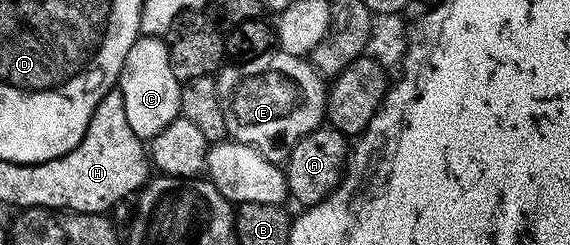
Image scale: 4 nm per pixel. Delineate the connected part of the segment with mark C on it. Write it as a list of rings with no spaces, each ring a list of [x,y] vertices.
[[[139,36],[132,48],[128,48],[116,87],[124,96],[124,113],[128,115],[128,124],[132,124],[132,132],[136,132],[138,138],[155,138],[172,124],[174,118],[179,117],[182,87],[176,72],[172,72],[169,45],[158,36]]]

